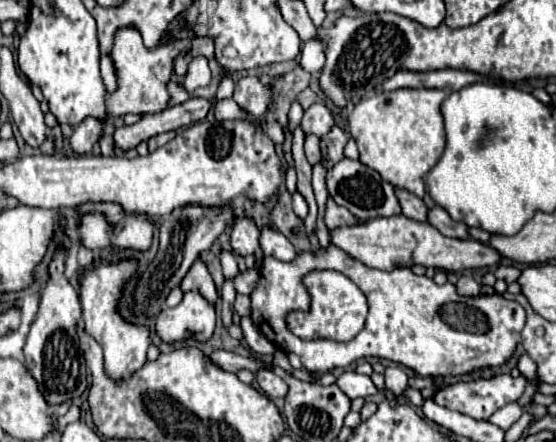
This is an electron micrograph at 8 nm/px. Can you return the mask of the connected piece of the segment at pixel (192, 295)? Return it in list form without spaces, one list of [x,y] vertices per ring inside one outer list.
[[[186,292],[184,300],[174,308],[164,308],[156,320],[156,334],[162,342],[174,344],[182,340],[208,342],[216,328],[216,312],[198,292]]]

